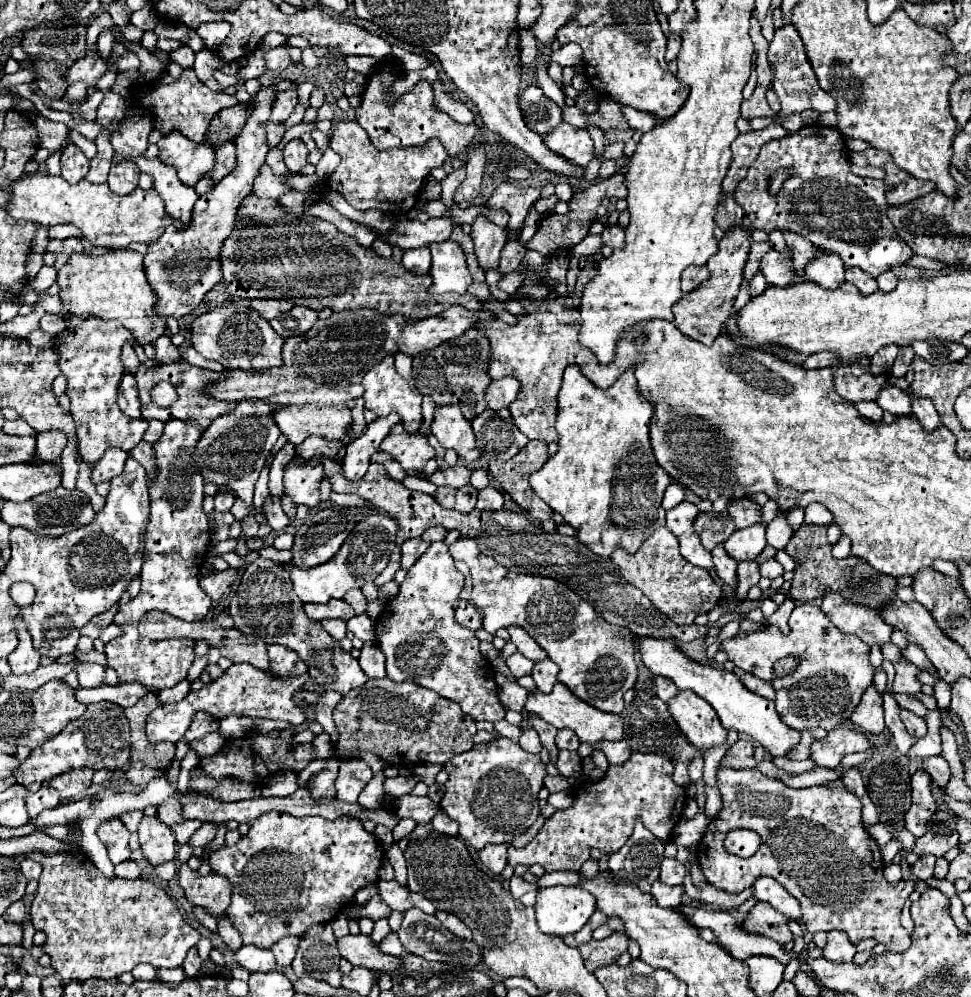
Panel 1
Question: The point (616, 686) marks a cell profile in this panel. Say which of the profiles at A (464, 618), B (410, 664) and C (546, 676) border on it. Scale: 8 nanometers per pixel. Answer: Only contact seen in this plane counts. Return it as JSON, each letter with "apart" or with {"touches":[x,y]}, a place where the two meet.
{"A":{"touches":[479,612]},"B":{"touches":[450,554]},"C":{"touches":[557,665]}}

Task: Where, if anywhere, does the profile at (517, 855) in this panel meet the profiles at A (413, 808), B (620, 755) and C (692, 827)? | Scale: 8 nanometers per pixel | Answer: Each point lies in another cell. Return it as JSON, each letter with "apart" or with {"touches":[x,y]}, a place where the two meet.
{"A":"apart","B":{"touches":[624,761]},"C":{"touches":[674,829]}}

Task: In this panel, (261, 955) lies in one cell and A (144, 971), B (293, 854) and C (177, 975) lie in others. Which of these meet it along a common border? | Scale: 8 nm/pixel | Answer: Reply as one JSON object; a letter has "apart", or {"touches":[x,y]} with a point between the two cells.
{"A":"apart","B":{"touches":[256,946]},"C":"apart"}

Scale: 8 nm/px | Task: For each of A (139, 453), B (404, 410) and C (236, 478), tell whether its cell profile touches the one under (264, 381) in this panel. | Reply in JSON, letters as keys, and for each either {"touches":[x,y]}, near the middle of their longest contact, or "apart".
{"A":"apart","B":{"touches":[374,365]},"C":{"touches":[251,398]}}

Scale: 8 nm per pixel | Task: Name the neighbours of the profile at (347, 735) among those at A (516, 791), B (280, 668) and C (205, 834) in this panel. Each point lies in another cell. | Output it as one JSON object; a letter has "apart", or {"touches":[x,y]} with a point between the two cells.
{"A":{"touches":[457,754]},"B":"apart","C":"apart"}

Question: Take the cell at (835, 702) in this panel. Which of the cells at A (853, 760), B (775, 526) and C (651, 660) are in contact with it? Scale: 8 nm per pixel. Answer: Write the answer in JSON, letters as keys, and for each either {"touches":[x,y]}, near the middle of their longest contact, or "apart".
{"A":"apart","B":"apart","C":{"touches":[782,720]}}

